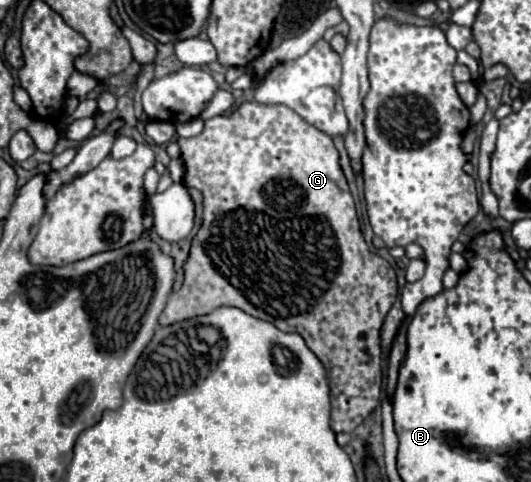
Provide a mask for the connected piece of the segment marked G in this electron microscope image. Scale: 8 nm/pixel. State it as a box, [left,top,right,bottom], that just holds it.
[158,102,398,432]

